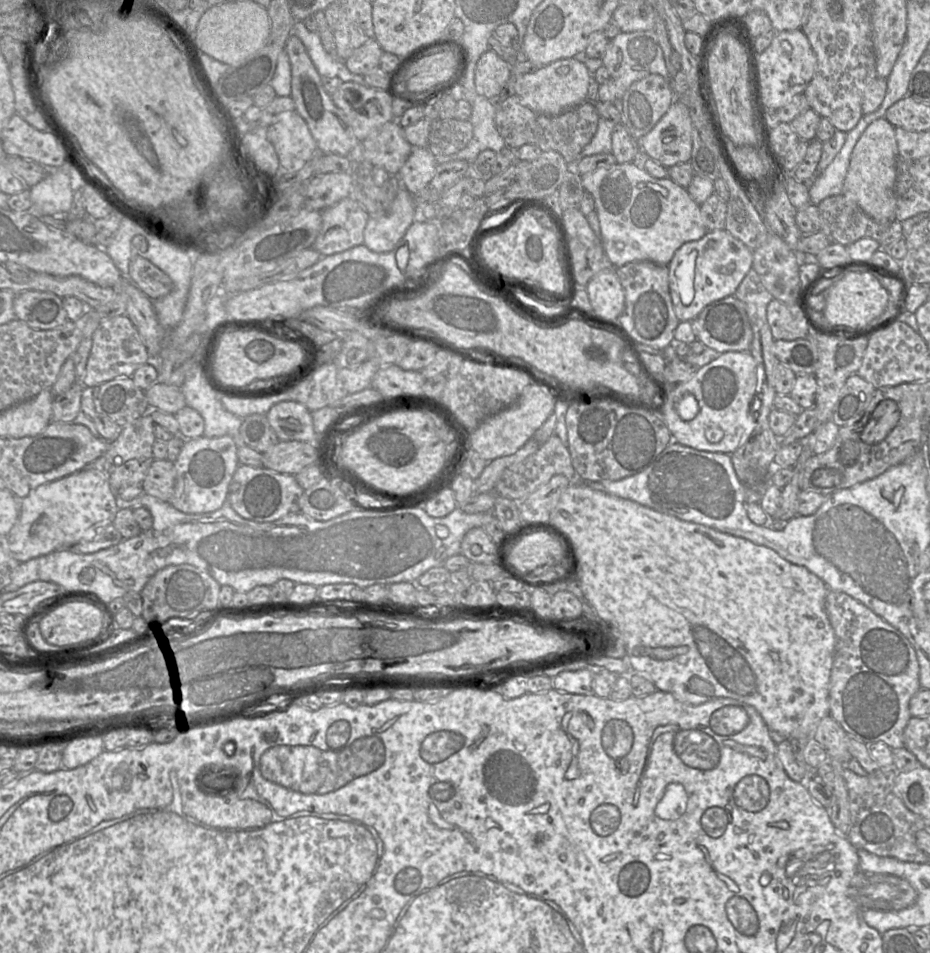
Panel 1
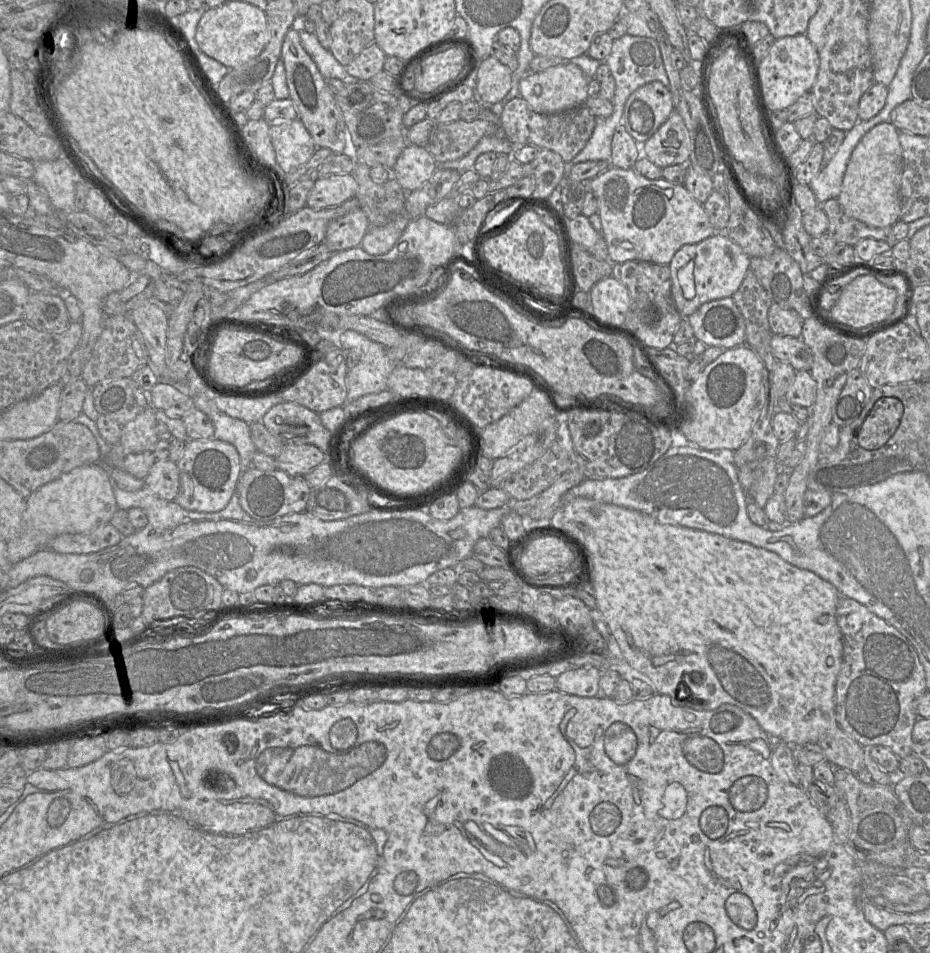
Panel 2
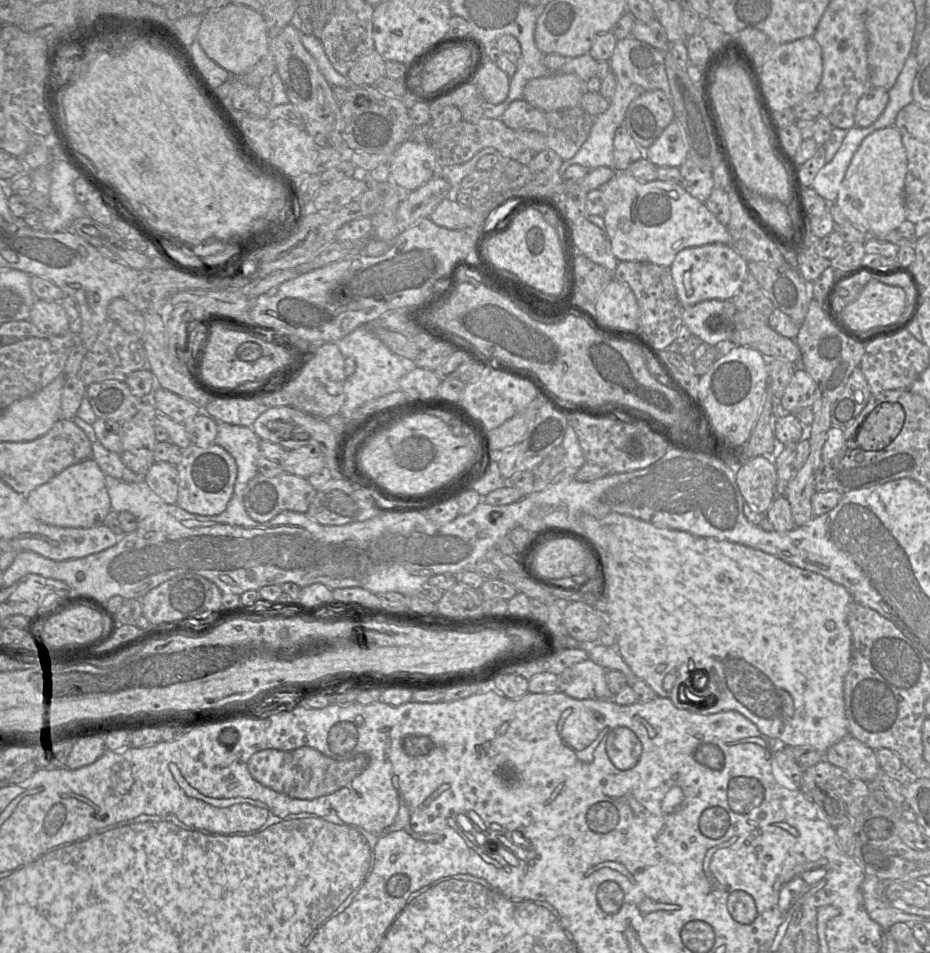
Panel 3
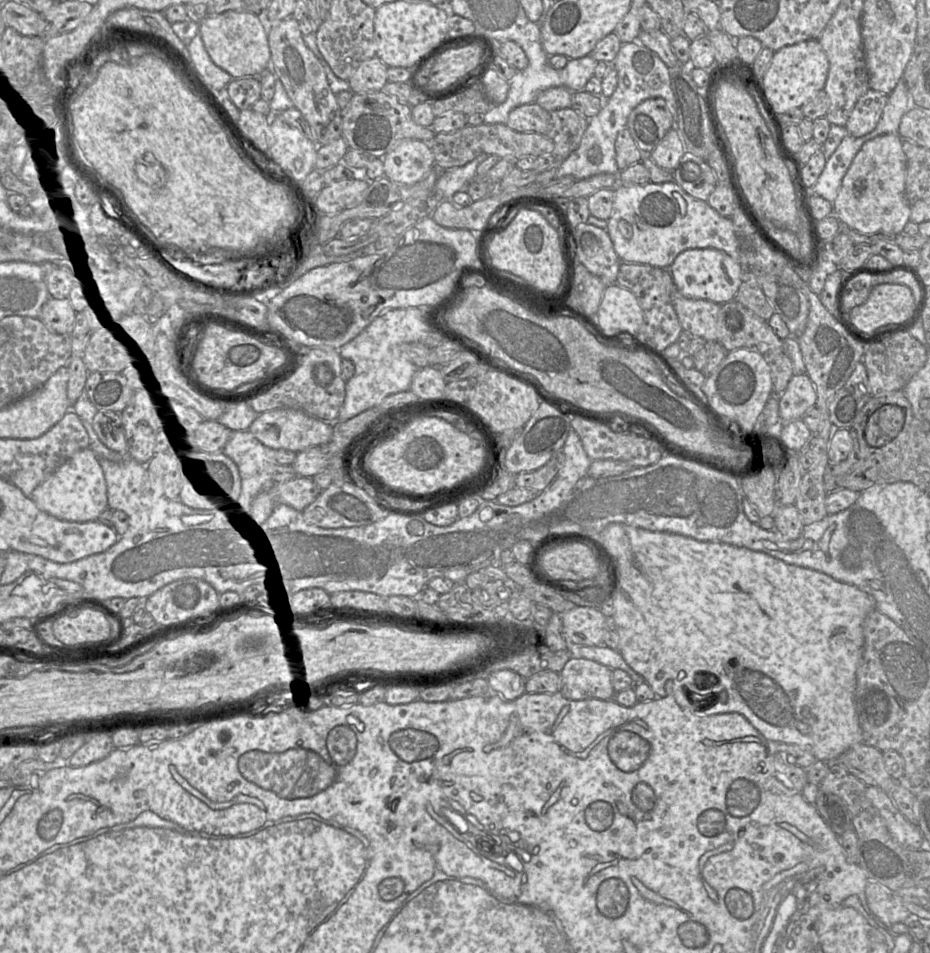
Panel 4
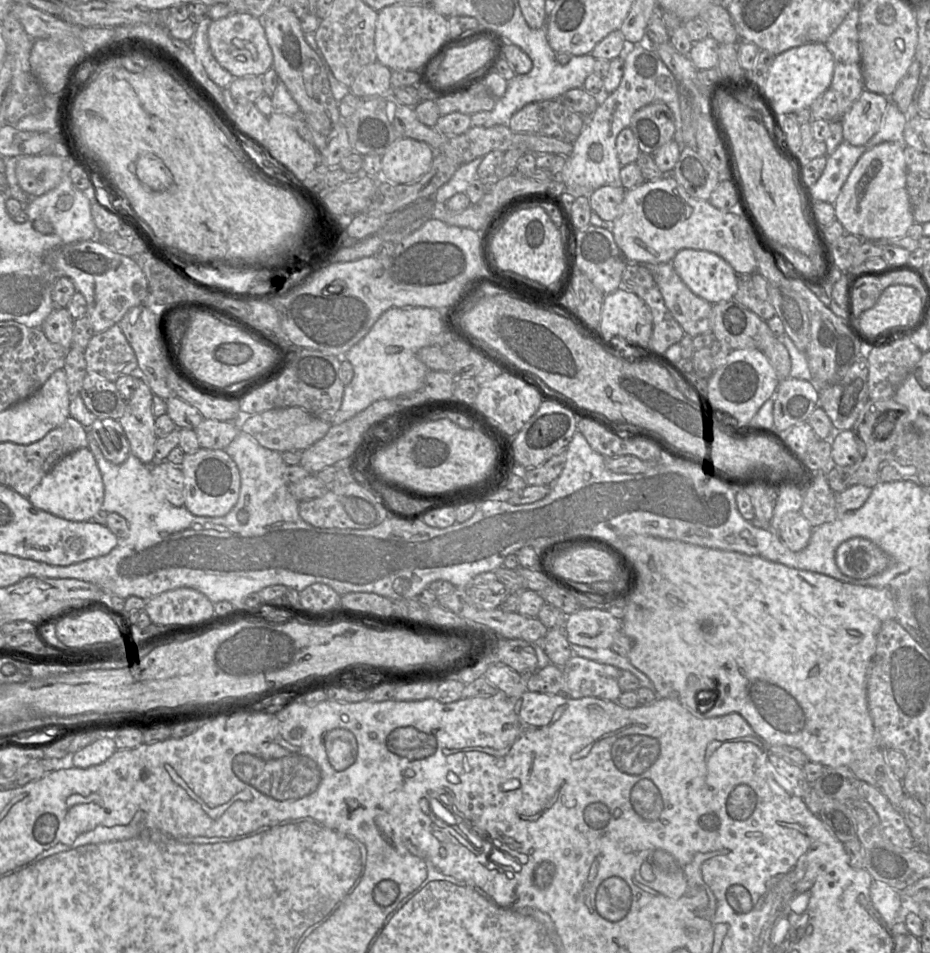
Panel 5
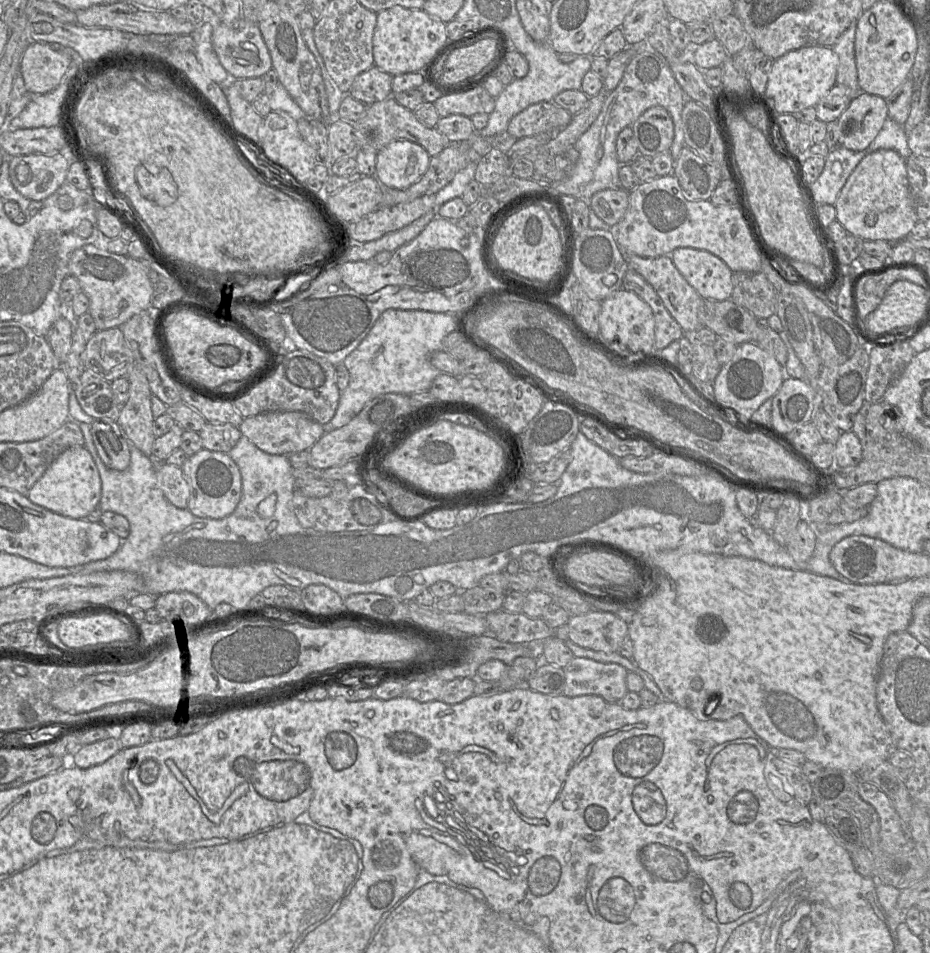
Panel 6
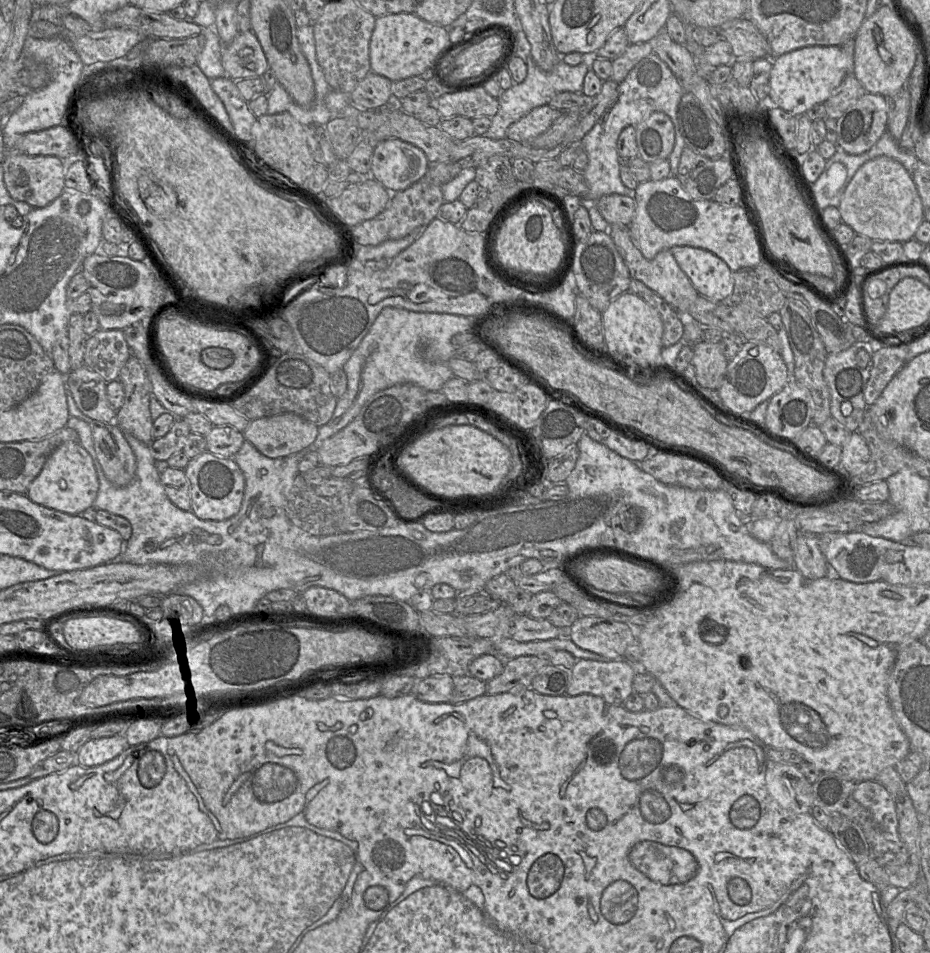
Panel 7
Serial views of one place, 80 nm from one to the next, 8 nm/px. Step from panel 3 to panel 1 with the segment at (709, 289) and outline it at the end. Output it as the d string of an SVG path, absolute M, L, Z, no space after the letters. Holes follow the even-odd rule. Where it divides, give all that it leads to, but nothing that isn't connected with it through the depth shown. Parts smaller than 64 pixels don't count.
M725 229L708 231L701 239L684 243L668 264L669 291L679 321L692 321L709 304L731 296L752 268L753 251Z

